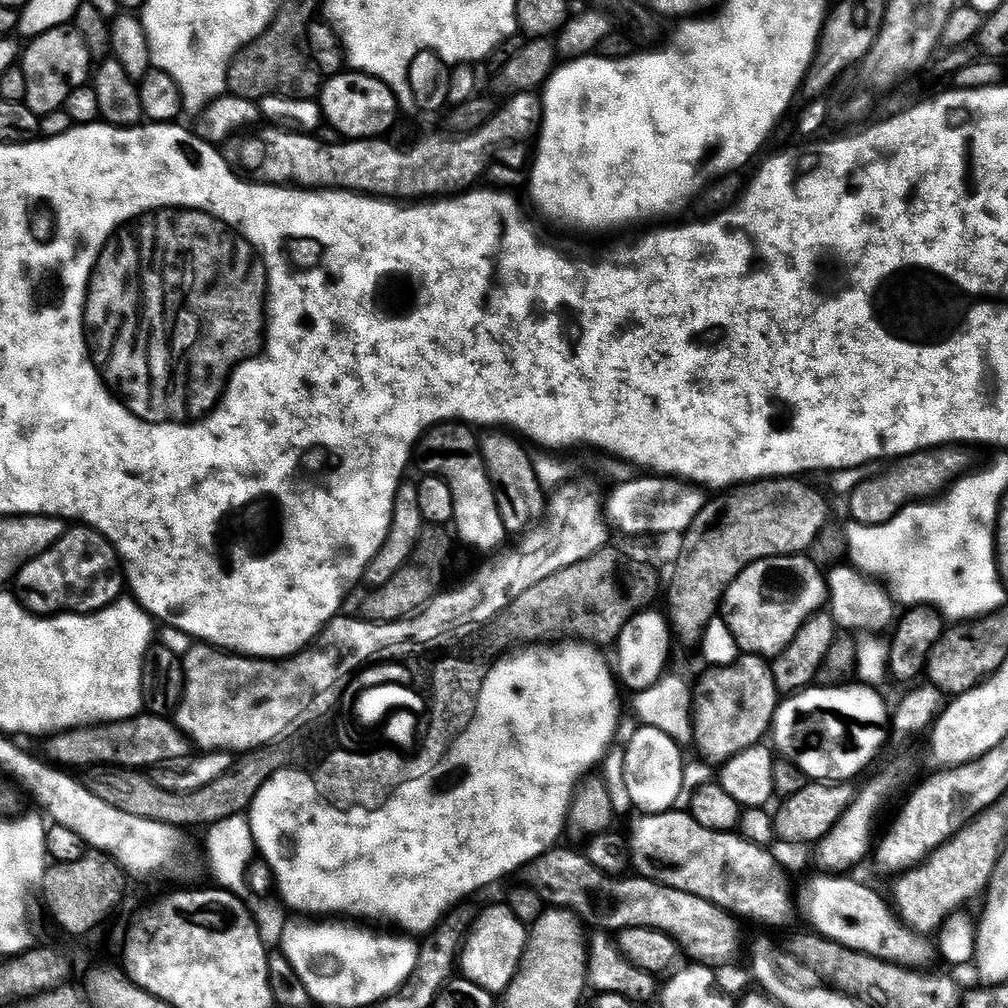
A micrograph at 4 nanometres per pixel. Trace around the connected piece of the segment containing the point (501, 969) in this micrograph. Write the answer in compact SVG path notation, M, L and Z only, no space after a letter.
M507 903L492 904L477 915L476 922L464 941L464 951L460 953L459 971L463 979L482 986L482 990L502 994L510 986L514 974L520 968L522 954L526 950L529 925L523 924L509 910Z

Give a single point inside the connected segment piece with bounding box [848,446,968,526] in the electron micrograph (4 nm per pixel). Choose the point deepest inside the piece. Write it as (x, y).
(924, 474)

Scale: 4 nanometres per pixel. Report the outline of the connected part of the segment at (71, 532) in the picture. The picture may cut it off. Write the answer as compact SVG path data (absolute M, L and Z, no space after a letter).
M87 526L69 527L50 550L26 562L14 581L16 599L35 616L97 612L121 599L125 588L120 557L105 536Z

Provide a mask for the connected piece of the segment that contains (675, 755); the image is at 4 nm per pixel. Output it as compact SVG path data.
M644 725L637 729L624 744L624 783L632 805L639 813L664 813L678 804L684 788L683 749L662 730Z

